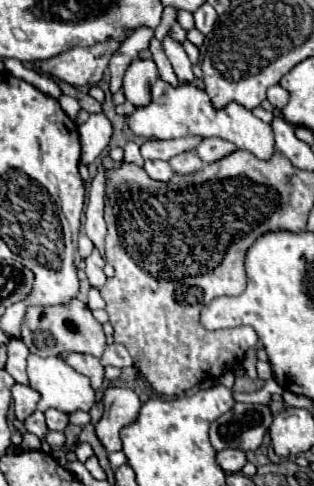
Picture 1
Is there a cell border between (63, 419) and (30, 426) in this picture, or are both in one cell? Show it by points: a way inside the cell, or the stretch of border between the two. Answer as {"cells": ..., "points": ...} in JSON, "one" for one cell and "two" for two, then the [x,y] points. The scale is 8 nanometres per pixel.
{"cells":"two","points":[[44,413],[46,418],[46,425],[49,427],[50,431]]}

